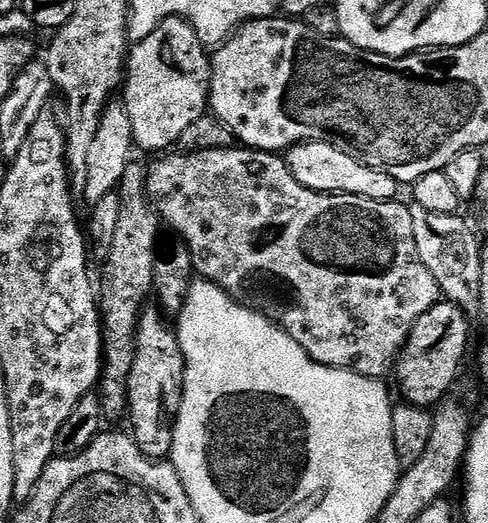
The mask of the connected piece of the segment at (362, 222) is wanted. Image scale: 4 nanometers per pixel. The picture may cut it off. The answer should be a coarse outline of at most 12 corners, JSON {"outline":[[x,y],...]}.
{"outline":[[165,155],[197,277],[384,380],[440,287],[411,207]]}

